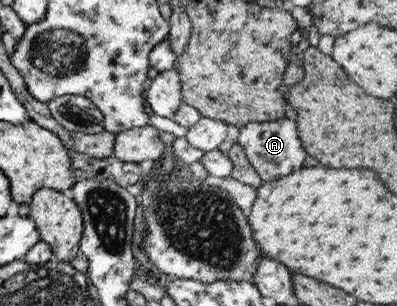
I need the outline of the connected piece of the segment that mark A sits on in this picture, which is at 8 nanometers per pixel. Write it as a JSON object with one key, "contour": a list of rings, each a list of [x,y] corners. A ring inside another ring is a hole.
{"contour":[[[285,117],[271,122],[249,122],[239,128],[237,144],[262,182],[281,178],[303,165],[305,153],[301,149],[301,141],[297,137],[296,129],[297,124]]]}

